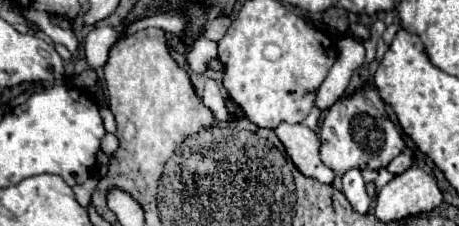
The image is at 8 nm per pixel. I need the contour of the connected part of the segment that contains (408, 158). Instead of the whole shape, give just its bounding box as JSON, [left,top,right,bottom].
[387,152,413,174]

